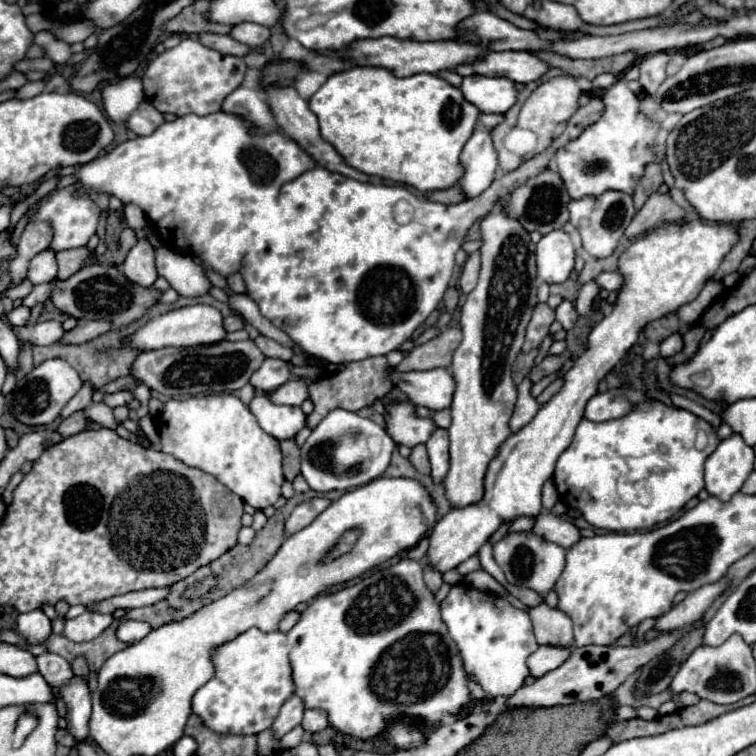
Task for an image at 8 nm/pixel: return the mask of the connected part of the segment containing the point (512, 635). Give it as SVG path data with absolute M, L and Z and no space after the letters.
M459 583L453 585L449 595L441 601L441 619L459 649L465 673L473 677L489 697L511 697L523 687L529 677L525 661L539 647L535 643L531 619L525 611L513 607L507 599L496 594Z

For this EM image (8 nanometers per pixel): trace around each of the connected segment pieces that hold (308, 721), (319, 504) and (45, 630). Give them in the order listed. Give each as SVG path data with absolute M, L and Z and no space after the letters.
M307 709L301 725L303 725L305 731L317 733L317 731L323 731L329 725L329 719L327 719L327 713L323 709Z
M315 497L315 499L309 499L309 501L297 505L295 511L291 513L291 517L285 523L285 535L297 533L299 529L313 523L329 505L331 505L331 501L325 499L325 497Z
M41 609L31 613L19 613L15 619L15 633L19 633L25 643L37 645L51 635L51 621Z

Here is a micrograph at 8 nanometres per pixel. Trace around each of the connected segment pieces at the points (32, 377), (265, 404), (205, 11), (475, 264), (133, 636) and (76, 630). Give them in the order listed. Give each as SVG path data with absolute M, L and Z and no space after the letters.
M47 359L41 365L33 367L23 379L17 381L17 387L13 389L13 393L7 395L7 409L17 421L25 425L31 425L31 427L47 425L59 417L61 409L81 389L81 385L83 381L79 373L65 359Z
M255 393L249 409L257 417L261 429L279 441L295 437L305 425L305 413L301 407L275 405L265 393Z
M195 1L185 7L175 19L165 25L165 33L181 33L181 35L199 35L203 31L211 33L229 33L231 25L221 25L209 21L209 1Z
M475 251L475 253L469 255L469 259L467 259L467 263L463 265L463 271L461 271L459 289L463 293L471 293L471 289L477 285L479 271L481 271L481 255L479 255L479 251Z
M125 619L119 629L117 629L117 637L125 643L135 643L135 641L141 641L147 633L151 631L151 625L145 623L145 621L129 621Z
M85 611L79 617L65 621L65 637L71 641L91 641L99 637L111 623L113 615Z

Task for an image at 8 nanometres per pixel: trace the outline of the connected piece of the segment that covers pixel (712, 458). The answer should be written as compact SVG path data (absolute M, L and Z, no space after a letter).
M739 433L723 439L705 461L705 489L729 501L753 471L755 453Z

